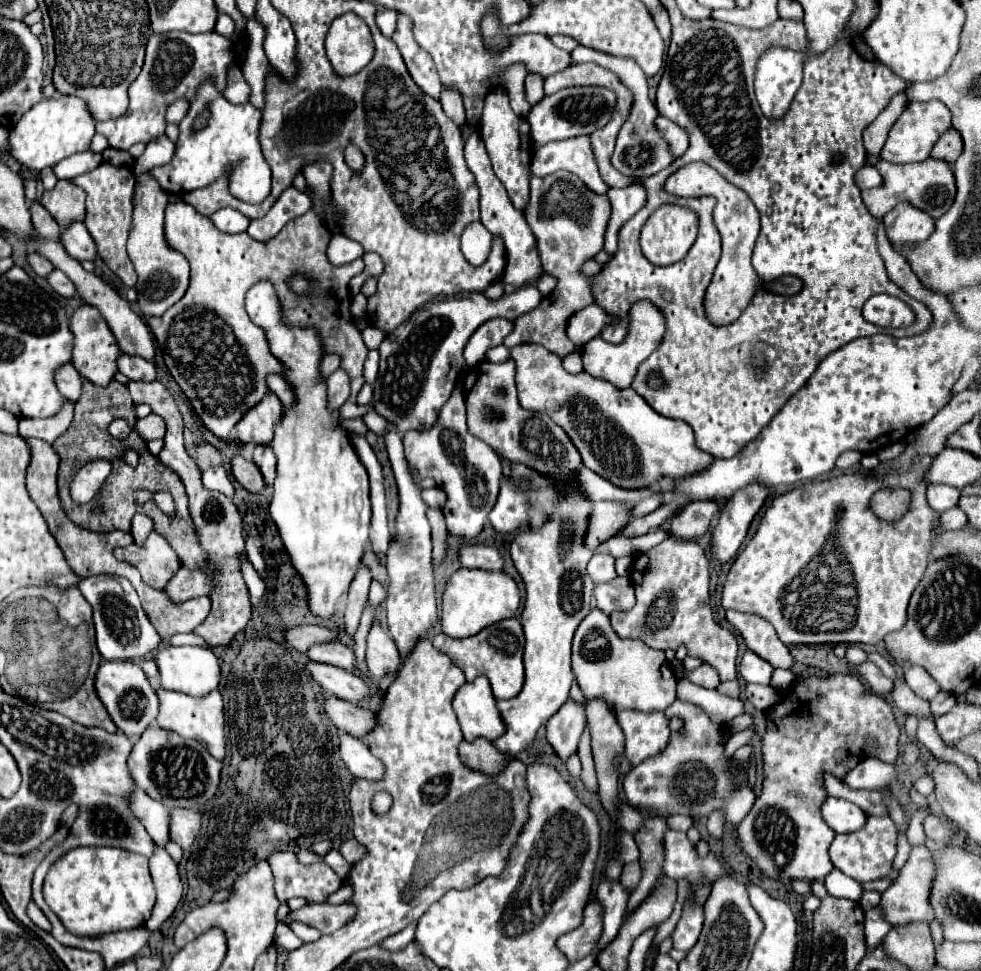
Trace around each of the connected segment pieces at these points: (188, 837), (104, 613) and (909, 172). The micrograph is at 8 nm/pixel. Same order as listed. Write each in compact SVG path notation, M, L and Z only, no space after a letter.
M172 808L172 814L170 814L170 836L184 850L188 850L194 844L200 828L202 828L200 810L194 810L194 808Z
M84 578L80 582L80 592L94 608L94 626L96 626L96 646L104 660L134 660L146 658L160 646L160 636L150 624L146 612L142 610L136 590L124 592L118 580L114 578Z
M880 159L876 168L882 176L880 186L862 191L862 199L869 212L876 218L882 218L892 210L898 202L910 202L918 210L928 212L932 218L940 218L956 196L956 180L952 174L952 166L942 160L924 160L918 164L892 164Z

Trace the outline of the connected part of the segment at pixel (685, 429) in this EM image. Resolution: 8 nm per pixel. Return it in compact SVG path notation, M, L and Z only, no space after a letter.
M522 344L512 348L510 360L516 362L516 388L518 388L518 400L522 408L528 408L534 412L546 412L574 440L574 446L582 454L586 468L600 474L604 480L612 482L614 486L624 490L644 490L644 488L654 490L654 484L658 484L658 478L692 476L706 470L714 462L710 454L702 452L696 446L694 432L686 422L658 416L658 412L654 412L642 400L642 396L638 396L632 388L620 390L612 386L610 382L588 376L588 372L570 374L562 368L562 362L558 356L554 356L552 352L536 344Z

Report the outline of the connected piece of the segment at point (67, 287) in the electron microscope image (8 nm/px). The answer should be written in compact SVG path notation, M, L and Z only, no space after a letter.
M54 270L48 278L48 284L60 294L60 296L64 296L64 298L74 298L78 292L76 292L76 286L70 282L70 278L68 276L64 276L64 272L60 272L60 270Z

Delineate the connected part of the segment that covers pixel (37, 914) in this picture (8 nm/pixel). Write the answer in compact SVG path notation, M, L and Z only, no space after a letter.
M30 902L30 904L28 904L26 914L28 914L28 918L30 918L38 928L42 928L44 932L50 932L50 922L48 922L48 918L42 914L42 910L40 910L34 902Z

